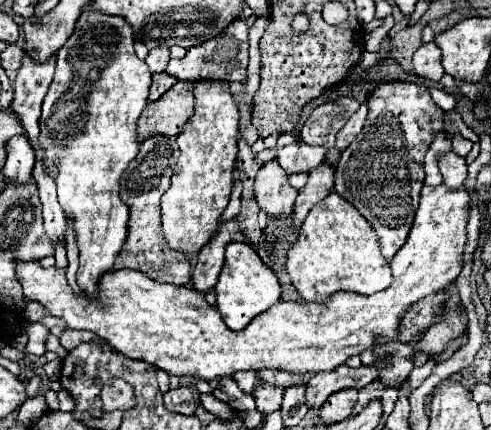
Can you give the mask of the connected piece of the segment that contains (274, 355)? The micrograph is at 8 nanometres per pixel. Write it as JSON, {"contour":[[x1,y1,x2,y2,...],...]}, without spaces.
{"contour":[[444,183,438,187,424,185,420,207,412,225,412,231,404,243,404,247,394,255,390,261,394,281,388,289,364,297,356,293,338,293,328,299,326,305,318,303,276,303,268,311,260,313,252,319,252,323,242,331,230,331,218,311,210,307,202,293,190,289,190,287,174,287,166,283,154,283,148,275,142,275,132,269,120,269,120,271,106,271,98,281,98,293,96,297,88,297,86,293,74,293,66,281,66,269,56,267,42,267,40,261,18,261,16,265,16,279,22,285,26,301,40,303,50,315,60,317,66,321,70,329,86,329,96,333,100,339,104,339,112,349,124,353,130,359,144,361,148,365,154,365,168,375,196,375,202,379,218,379,218,377,230,377,236,371,260,371,260,369,286,369,290,373,320,373,320,371,332,371,334,367,342,365,350,355,360,355,366,349,372,349,376,343,376,335,396,337,398,319,400,313,410,307,410,303,446,289,462,271,462,251,466,245,466,223,470,213,470,195,466,187,450,189]]}

